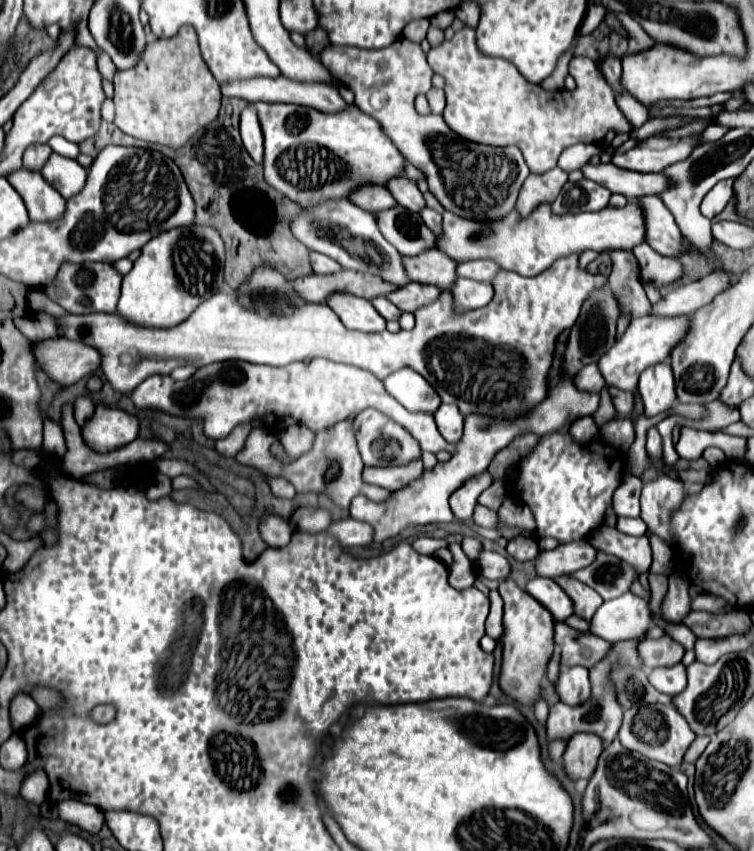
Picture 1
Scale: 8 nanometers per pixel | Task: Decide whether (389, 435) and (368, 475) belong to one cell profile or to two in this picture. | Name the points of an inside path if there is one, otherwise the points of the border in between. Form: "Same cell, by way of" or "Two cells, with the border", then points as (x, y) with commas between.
Two cells, with the border (365, 466), (387, 467), (394, 465), (403, 465), (408, 464), (408, 461), (413, 461), (417, 458), (420, 458)

